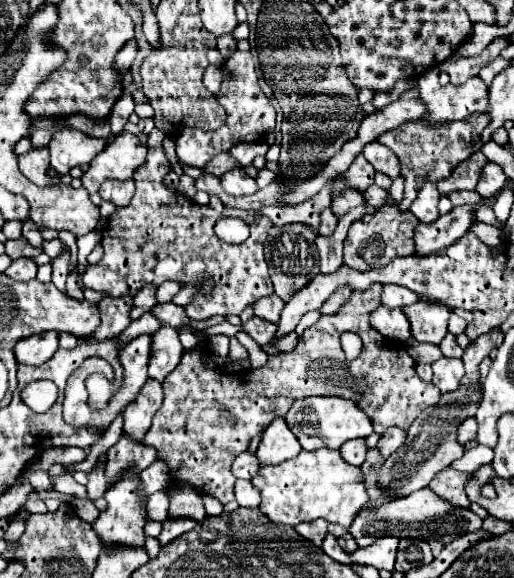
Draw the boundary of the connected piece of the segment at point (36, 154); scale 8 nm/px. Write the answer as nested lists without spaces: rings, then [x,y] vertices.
[[[47,147],[43,149],[31,149],[25,155],[19,155],[19,169],[21,173],[31,179],[35,185],[53,185],[53,181],[45,175],[49,167],[49,159],[47,159]]]

